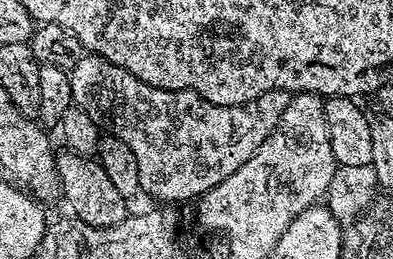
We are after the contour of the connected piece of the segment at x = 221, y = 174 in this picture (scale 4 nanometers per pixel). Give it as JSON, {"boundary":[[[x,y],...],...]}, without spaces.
{"boundary":[[[86,53],[69,71],[69,79],[73,106],[91,116],[102,131],[115,135],[127,144],[127,148],[131,148],[135,164],[139,164],[141,190],[161,202],[192,203],[227,180],[235,168],[247,164],[247,160],[255,156],[259,144],[263,144],[275,124],[279,124],[279,116],[287,112],[291,97],[288,90],[268,90],[243,106],[216,106],[198,96],[194,90],[164,90],[143,84],[143,80],[131,76],[131,72],[91,53]]]}

